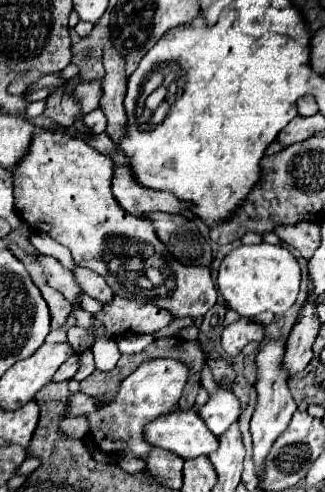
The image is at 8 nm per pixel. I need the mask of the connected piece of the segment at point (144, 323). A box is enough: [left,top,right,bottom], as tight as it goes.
[96,296,174,338]

